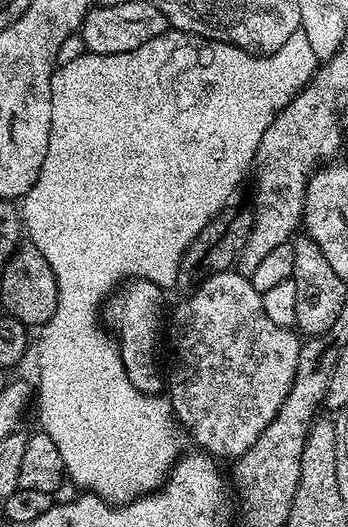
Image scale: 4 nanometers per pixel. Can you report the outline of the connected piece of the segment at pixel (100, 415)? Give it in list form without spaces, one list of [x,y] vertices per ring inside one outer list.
[[[172,28],[170,31],[161,35],[157,35],[155,39],[150,39],[149,42],[143,43],[141,47],[137,47],[133,51],[125,51],[123,54],[95,54],[88,51],[81,52],[80,57],[75,57],[72,61],[67,61],[58,66],[55,72],[51,75],[51,134],[49,135],[49,147],[45,155],[45,163],[39,172],[39,178],[31,184],[31,189],[22,198],[21,201],[21,219],[25,224],[25,233],[29,236],[30,244],[37,247],[37,251],[41,251],[41,255],[45,255],[45,259],[49,263],[49,267],[53,267],[53,275],[57,279],[57,307],[53,311],[53,315],[47,321],[47,324],[38,330],[39,333],[39,385],[37,381],[37,401],[39,397],[39,421],[42,432],[49,435],[49,439],[53,439],[53,443],[57,443],[57,451],[61,451],[61,459],[63,460],[63,467],[68,478],[71,477],[80,486],[80,490],[88,493],[95,493],[104,501],[112,503],[126,503],[135,500],[136,497],[141,497],[149,493],[154,493],[160,488],[161,482],[166,478],[167,474],[171,472],[176,461],[181,456],[179,450],[179,433],[181,434],[180,426],[175,420],[175,415],[171,411],[171,402],[166,396],[156,395],[154,393],[143,393],[130,382],[129,375],[126,374],[126,369],[122,363],[122,355],[117,344],[116,338],[110,333],[107,334],[105,330],[99,326],[99,304],[107,297],[107,292],[111,288],[118,286],[124,279],[131,278],[146,278],[153,284],[160,287],[167,287],[167,285],[176,284],[179,281],[179,261],[183,257],[183,253],[189,247],[189,243],[193,243],[193,239],[197,239],[199,232],[211,222],[212,217],[222,213],[227,201],[235,193],[235,188],[243,181],[243,176],[248,176],[249,170],[252,168],[255,160],[255,152],[261,143],[261,135],[265,135],[265,131],[269,127],[269,123],[274,119],[279,110],[285,108],[289,102],[294,99],[303,86],[315,76],[315,70],[319,68],[321,62],[317,55],[313,55],[313,47],[309,47],[309,39],[305,39],[305,35],[300,31],[289,35],[289,39],[285,44],[279,48],[275,53],[268,53],[266,55],[256,55],[254,53],[247,53],[243,49],[239,49],[235,45],[229,44],[227,41],[213,41],[210,37],[200,37],[198,33],[189,33],[181,29]]]

